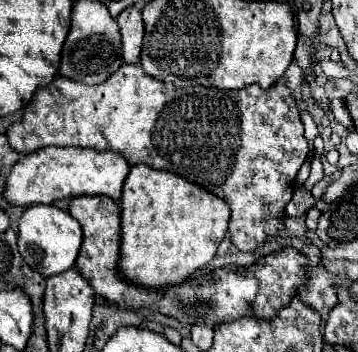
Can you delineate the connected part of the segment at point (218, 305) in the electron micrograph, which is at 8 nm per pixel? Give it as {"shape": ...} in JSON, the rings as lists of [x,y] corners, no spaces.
{"shape":[[[75,197],[75,199],[71,199],[69,213],[83,227],[83,245],[81,245],[79,257],[75,261],[75,269],[79,269],[83,279],[89,281],[95,295],[103,297],[109,305],[115,305],[119,309],[129,309],[135,313],[161,313],[161,315],[177,319],[181,325],[187,325],[187,327],[197,325],[197,323],[217,327],[217,325],[241,319],[241,317],[271,321],[295,295],[299,295],[299,289],[303,285],[307,285],[307,281],[309,281],[309,273],[307,273],[309,259],[295,247],[281,247],[275,253],[267,255],[267,259],[259,265],[251,265],[251,267],[229,265],[227,269],[201,271],[201,273],[185,279],[181,285],[171,285],[171,287],[163,287],[163,289],[149,289],[149,287],[133,285],[121,275],[121,271],[117,267],[117,261],[121,257],[121,205],[117,201],[113,201],[111,197]]]}

